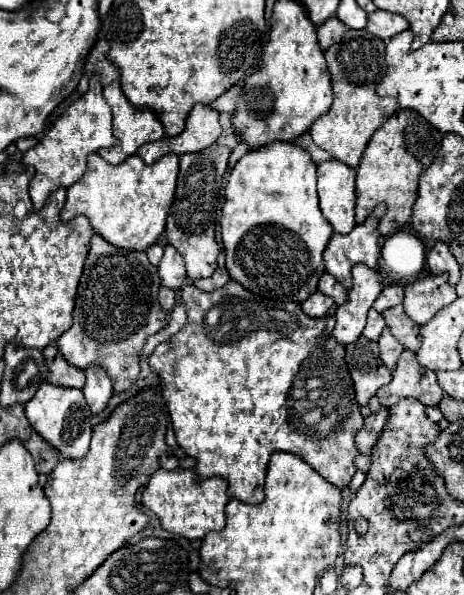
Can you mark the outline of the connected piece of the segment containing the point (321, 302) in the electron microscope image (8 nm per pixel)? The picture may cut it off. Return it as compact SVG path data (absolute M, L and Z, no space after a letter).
M316 291L314 295L310 295L302 305L300 305L308 315L312 317L324 317L328 313L330 307L334 307L334 301L328 295L322 295L320 291Z

